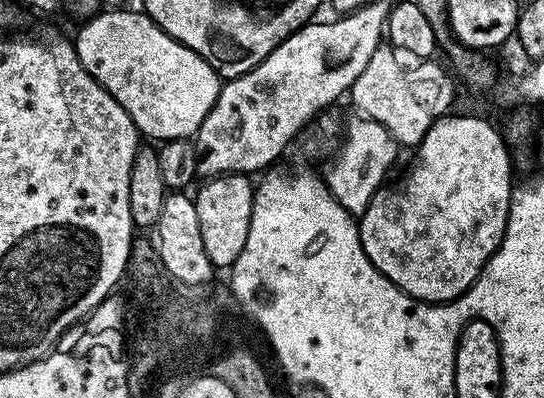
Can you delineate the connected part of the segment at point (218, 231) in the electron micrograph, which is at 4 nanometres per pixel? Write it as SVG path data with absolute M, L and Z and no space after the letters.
M246 174L215 176L207 179L193 197L196 214L200 218L200 234L204 237L204 251L215 269L228 270L240 258L240 250L248 242L248 226L252 222L252 202L255 185Z

